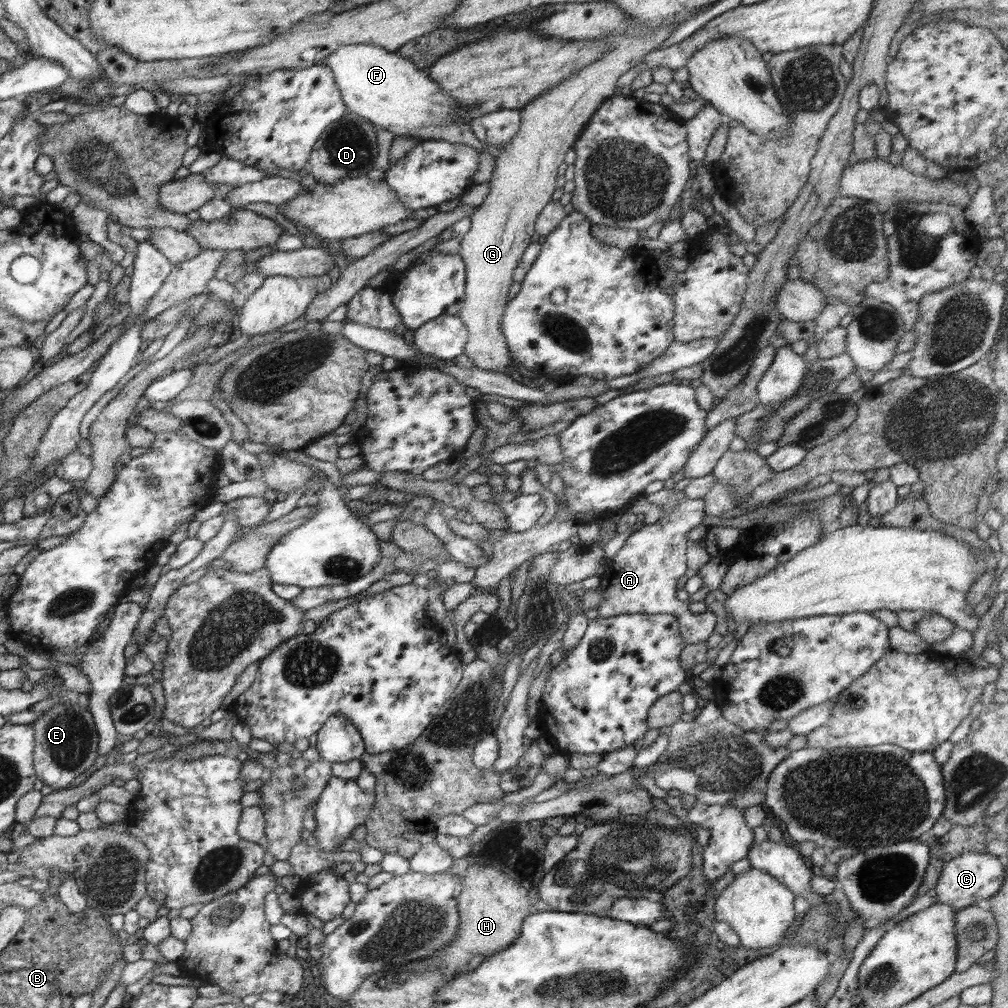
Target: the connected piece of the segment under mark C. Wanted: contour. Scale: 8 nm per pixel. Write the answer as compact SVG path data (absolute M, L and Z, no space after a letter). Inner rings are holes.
M965 853L944 864L935 890L935 902L949 904L954 910L976 905L979 900L989 899L996 894L1004 882L1006 868L1002 860L988 853Z

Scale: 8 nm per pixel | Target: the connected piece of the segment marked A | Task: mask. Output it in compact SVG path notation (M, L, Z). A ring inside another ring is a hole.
M704 499L681 500L677 507L670 512L664 512L663 517L653 524L641 524L637 527L618 553L608 560L608 566L600 576L598 591L604 595L604 601L595 608L602 618L618 616L624 613L646 613L646 614L671 614L676 616L680 625L680 632L686 644L696 644L704 642L714 632L716 628L716 614L705 612L694 614L688 609L689 602L682 602L677 598L676 588L678 579L684 576L686 567L686 544L688 544L687 534L704 520L705 502Z

